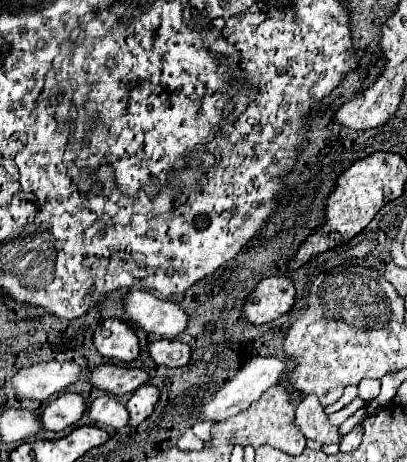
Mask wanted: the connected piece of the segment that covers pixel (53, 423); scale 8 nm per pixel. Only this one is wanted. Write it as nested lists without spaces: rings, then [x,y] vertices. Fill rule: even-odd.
[[[66,392],[52,400],[44,410],[42,410],[42,422],[48,430],[62,432],[66,428],[72,428],[80,422],[80,418],[86,412],[86,400],[80,394]]]

